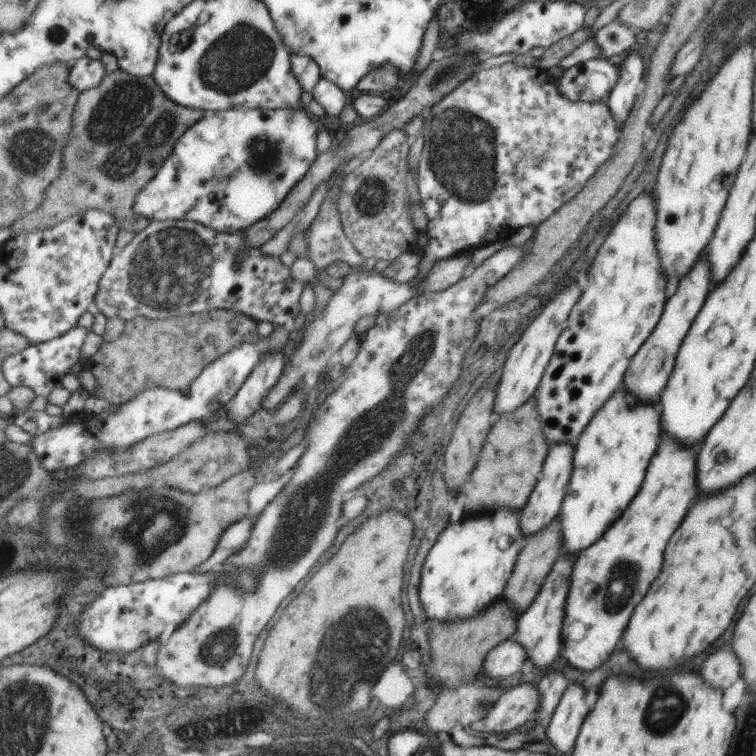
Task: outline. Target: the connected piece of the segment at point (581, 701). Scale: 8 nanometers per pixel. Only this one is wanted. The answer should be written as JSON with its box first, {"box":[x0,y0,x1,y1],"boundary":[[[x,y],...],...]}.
{"box":[548,684,588,754],"boundary":[[[570,684],[561,696],[548,725],[548,740],[562,752],[570,754],[574,740],[578,736],[580,724],[588,714],[584,688],[580,684]]]}

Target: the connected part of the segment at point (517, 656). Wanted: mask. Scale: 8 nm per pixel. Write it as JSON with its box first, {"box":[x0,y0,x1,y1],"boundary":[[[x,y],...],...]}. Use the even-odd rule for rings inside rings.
{"box":[484,637,527,679],"boundary":[[[513,637],[502,641],[487,658],[484,672],[493,679],[508,678],[522,670],[527,660],[527,650]]]}

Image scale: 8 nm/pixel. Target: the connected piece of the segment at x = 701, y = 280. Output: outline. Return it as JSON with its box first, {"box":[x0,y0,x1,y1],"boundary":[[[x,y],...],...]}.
{"box":[624,260,710,402],"boundary":[[[700,260],[700,262],[696,262],[696,266],[692,266],[690,274],[678,282],[674,296],[668,300],[668,314],[664,314],[664,322],[660,322],[660,330],[656,330],[656,334],[654,332],[651,334],[650,339],[635,354],[634,360],[627,370],[624,389],[634,400],[638,400],[638,398],[640,398],[640,402],[658,402],[660,400],[660,394],[672,372],[676,352],[678,352],[684,336],[688,334],[692,320],[700,312],[708,292],[710,292],[710,264],[708,264],[708,260]]]}

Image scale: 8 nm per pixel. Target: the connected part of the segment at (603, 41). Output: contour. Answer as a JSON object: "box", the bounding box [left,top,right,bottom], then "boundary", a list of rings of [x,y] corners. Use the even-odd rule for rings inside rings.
{"box":[594,21,639,60],"boundary":[[[612,21],[596,32],[594,38],[601,50],[599,58],[606,60],[638,45],[639,39],[638,30],[616,21]]]}

